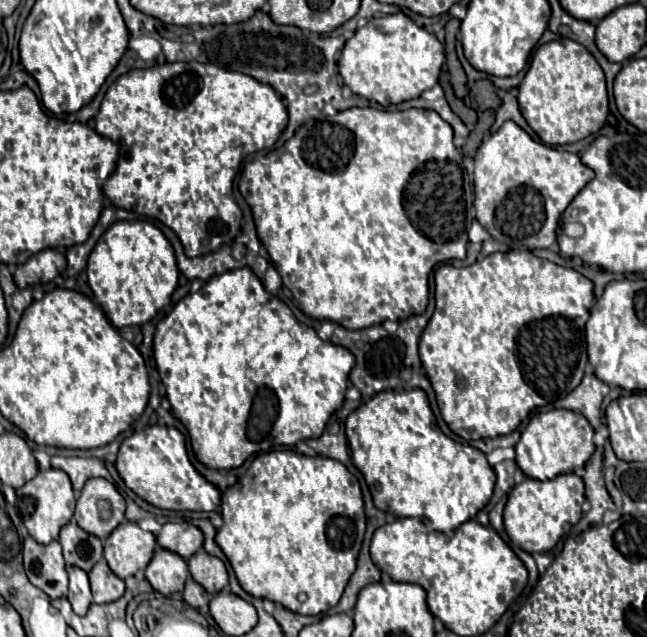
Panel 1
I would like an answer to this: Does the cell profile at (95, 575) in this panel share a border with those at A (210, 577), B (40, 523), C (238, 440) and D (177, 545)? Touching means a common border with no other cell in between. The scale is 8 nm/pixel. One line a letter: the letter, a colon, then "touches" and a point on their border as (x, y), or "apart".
A: apart
B: apart
C: apart
D: apart

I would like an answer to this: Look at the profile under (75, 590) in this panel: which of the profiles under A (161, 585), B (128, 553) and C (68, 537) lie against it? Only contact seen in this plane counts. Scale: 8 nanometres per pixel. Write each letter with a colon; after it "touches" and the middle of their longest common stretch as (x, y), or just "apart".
A: apart
B: apart
C: touches (77, 567)

